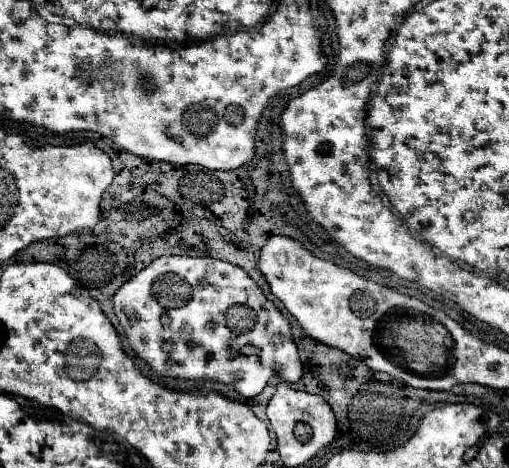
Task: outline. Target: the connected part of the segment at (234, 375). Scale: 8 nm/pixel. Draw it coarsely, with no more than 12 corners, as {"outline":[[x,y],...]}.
{"outline":[[157,257],[115,293],[163,377],[251,399],[303,375],[289,321],[241,267]]}

